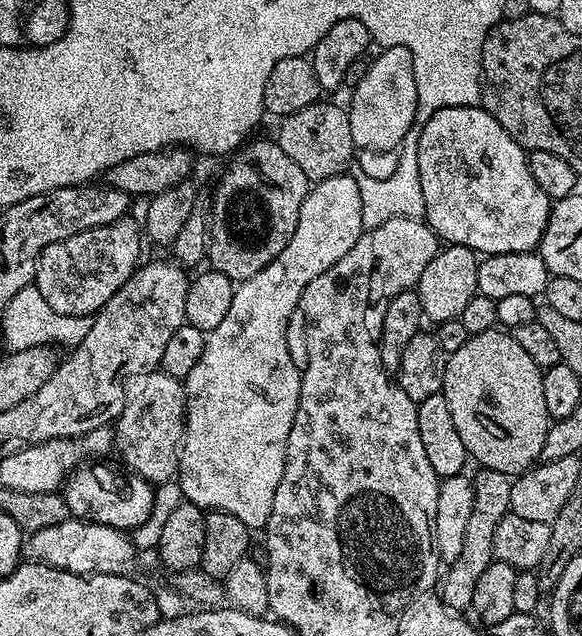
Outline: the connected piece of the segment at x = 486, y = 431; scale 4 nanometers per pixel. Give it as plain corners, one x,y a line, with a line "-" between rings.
495,329
484,330
481,334
473,333
466,344
458,348
458,352
447,355
442,393
449,405
454,427
465,445
467,457
472,462
476,461
477,467
485,470
519,476
541,461
540,453
546,444
550,419
542,393
544,370
532,359
531,352
516,336
503,329

